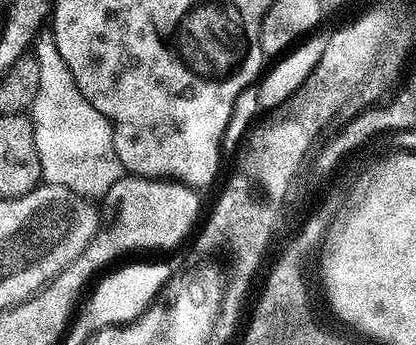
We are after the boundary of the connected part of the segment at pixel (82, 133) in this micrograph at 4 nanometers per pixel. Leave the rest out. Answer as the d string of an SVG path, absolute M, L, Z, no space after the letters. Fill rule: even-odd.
M40 39L34 45L33 55L41 66L41 87L29 109L35 126L37 154L41 158L43 180L49 184L65 186L79 196L106 197L108 190L124 175L123 163L117 158L115 130L110 120L97 111L77 90L65 58L50 40Z

